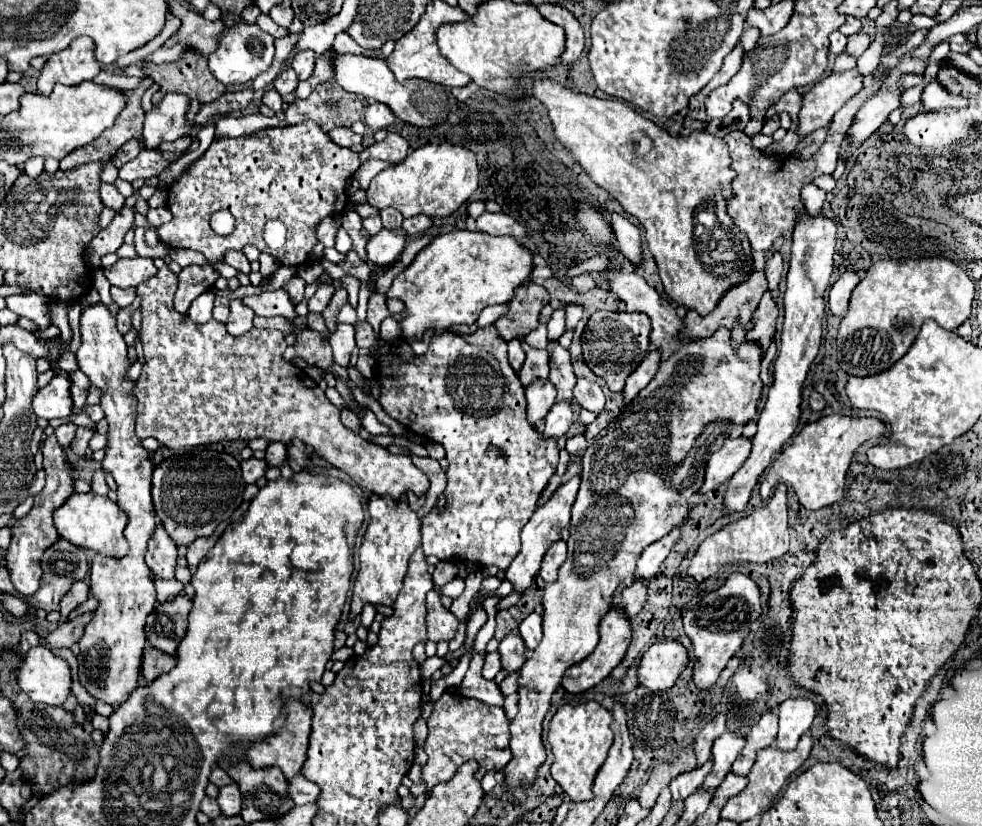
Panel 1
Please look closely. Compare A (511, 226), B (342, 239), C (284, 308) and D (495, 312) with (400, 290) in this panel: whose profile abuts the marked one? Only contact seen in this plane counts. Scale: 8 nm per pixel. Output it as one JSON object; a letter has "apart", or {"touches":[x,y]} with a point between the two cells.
{"A":{"touches":[501,235]},"B":"apart","C":"apart","D":{"touches":[489,306]}}

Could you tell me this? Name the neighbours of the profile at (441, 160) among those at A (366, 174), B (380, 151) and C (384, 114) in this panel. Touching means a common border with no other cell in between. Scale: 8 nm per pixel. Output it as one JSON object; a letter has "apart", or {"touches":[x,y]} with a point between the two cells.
{"A":{"touches":[378,173]},"B":{"touches":[405,158]},"C":"apart"}

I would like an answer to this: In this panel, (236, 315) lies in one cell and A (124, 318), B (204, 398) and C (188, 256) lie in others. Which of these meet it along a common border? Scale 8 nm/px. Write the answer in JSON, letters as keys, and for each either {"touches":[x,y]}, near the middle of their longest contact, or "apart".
{"A":"apart","B":{"touches":[236,335]},"C":"apart"}

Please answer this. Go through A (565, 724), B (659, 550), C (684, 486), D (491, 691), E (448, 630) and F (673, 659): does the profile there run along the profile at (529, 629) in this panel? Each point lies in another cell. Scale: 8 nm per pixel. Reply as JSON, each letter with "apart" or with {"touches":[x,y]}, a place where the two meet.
{"A":"apart","B":"apart","C":{"touches":[541,632]},"D":"apart","E":"apart","F":"apart"}

